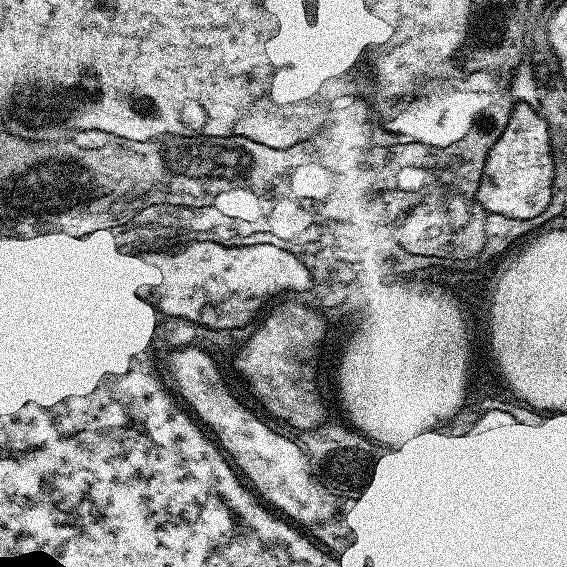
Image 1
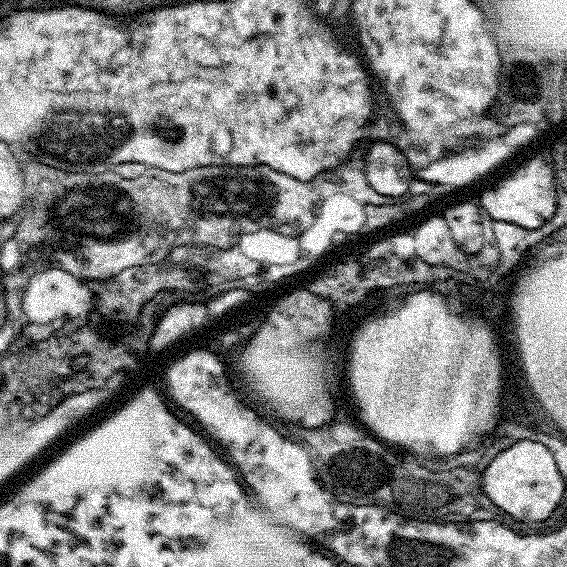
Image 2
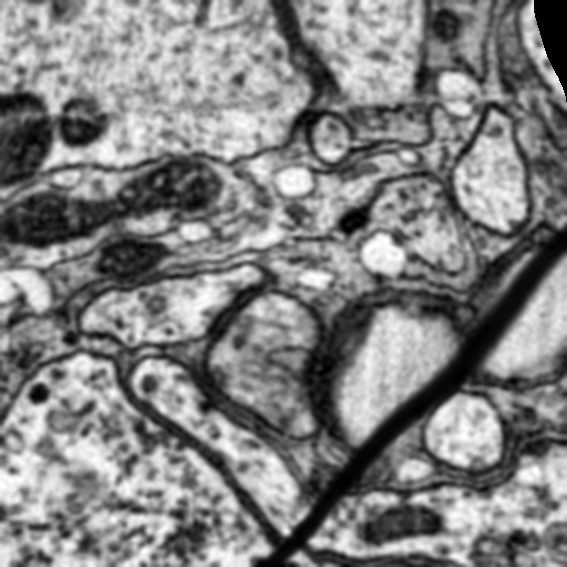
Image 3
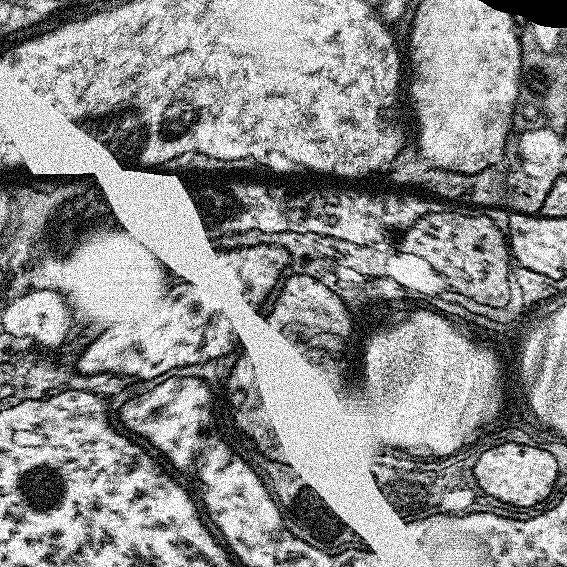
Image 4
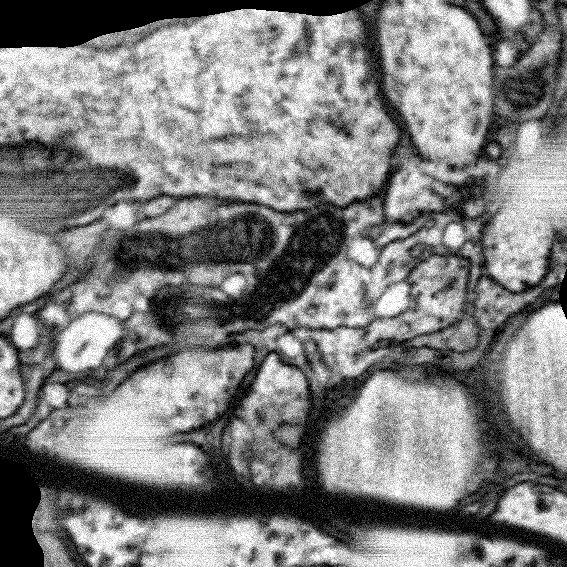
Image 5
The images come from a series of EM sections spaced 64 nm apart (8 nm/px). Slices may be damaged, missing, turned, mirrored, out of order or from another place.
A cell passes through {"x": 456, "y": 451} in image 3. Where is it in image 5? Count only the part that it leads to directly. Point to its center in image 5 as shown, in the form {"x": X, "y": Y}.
{"x": 533, "y": 515}

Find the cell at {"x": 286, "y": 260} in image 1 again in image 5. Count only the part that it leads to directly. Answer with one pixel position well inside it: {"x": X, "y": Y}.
{"x": 197, "y": 387}

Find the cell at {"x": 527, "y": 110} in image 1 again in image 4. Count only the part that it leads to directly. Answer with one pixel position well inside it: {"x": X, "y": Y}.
{"x": 547, "y": 237}

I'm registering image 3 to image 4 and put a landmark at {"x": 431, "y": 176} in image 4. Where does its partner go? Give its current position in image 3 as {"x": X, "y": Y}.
{"x": 364, "y": 114}

